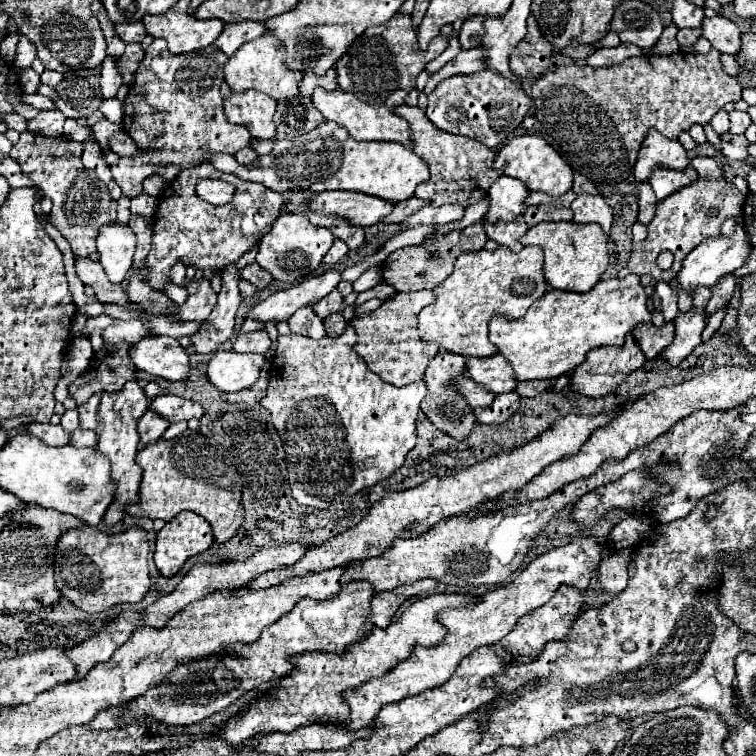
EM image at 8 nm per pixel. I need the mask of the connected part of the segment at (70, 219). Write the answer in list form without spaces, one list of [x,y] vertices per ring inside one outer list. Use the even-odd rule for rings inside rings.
[[[22,133],[20,141],[12,145],[10,157],[14,157],[22,173],[32,179],[32,183],[42,191],[44,197],[52,199],[50,223],[66,237],[72,251],[80,257],[88,257],[96,251],[96,237],[100,229],[116,219],[118,203],[110,197],[106,185],[96,177],[92,169],[86,169],[80,161],[82,147],[68,149],[70,137],[44,137],[38,133]]]

